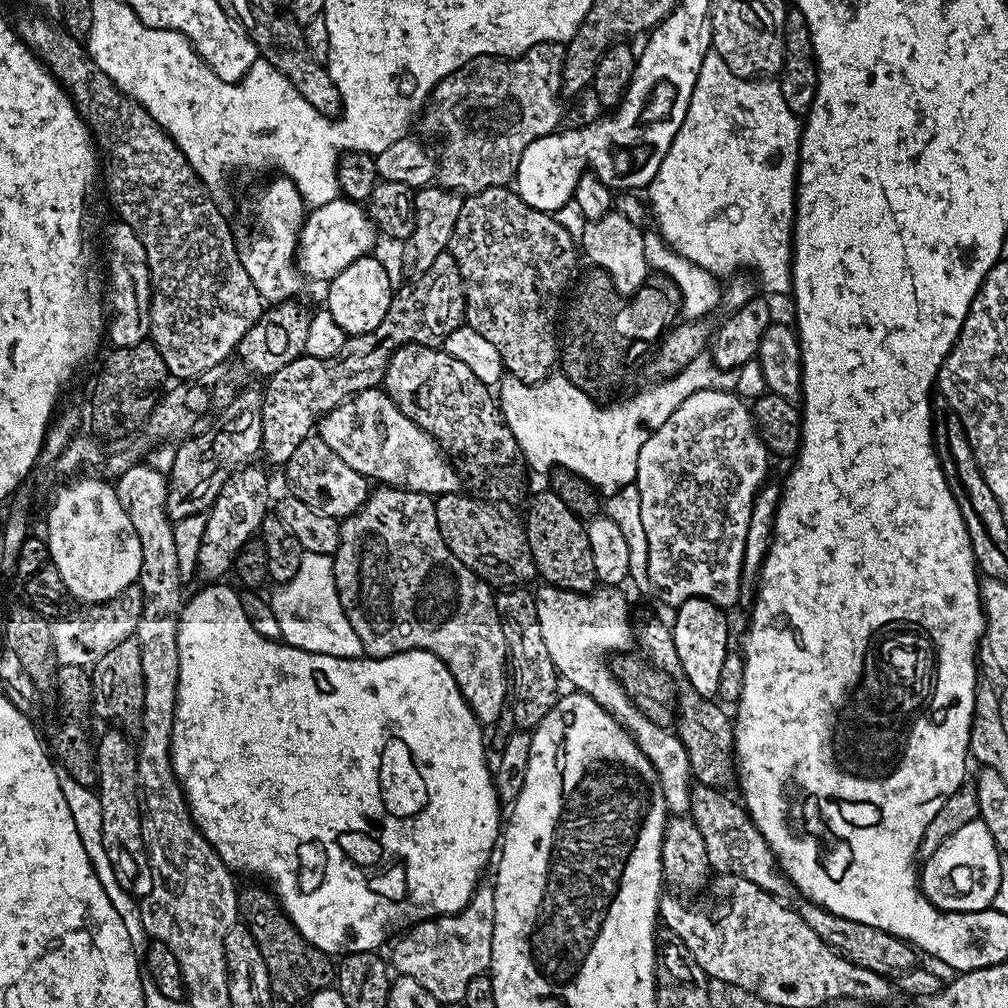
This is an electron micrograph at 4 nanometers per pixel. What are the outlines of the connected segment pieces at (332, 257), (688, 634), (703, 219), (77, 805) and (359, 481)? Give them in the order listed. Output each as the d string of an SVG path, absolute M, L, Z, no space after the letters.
M337 198L326 202L326 206L311 209L300 226L300 236L296 240L296 271L301 277L330 282L350 262L369 255L376 244L378 229L372 223L367 211L357 201Z
M690 598L685 604L679 605L675 612L676 617L670 620L670 627L674 638L674 650L678 650L678 662L684 671L684 680L705 698L715 697L723 662L730 651L725 609L709 600Z
M709 50L706 58L700 67L698 74L698 82L694 86L694 94L690 94L690 106L686 110L686 118L682 122L682 126L678 130L678 134L674 138L674 142L670 146L670 150L666 154L666 158L662 158L662 166L658 170L658 174L654 174L651 184L646 189L648 200L652 203L652 216L656 219L654 224L655 231L659 232L665 244L668 244L673 251L677 252L690 262L694 262L694 266L702 266L702 270L706 270L711 276L717 278L728 278L733 274L739 273L741 270L748 270L744 268L753 268L756 271L755 279L758 281L759 287L764 288L768 292L784 292L784 294L791 293L792 290L792 222L796 219L796 172L800 169L800 129L802 127L801 121L790 110L790 106L786 106L786 98L782 98L782 90L779 83L772 78L745 78L742 76L735 76L730 70L730 66L726 66L726 62L722 62L722 58L717 52Z
M57 765L55 773L59 780L59 786L62 789L66 804L74 817L74 826L77 827L78 836L85 847L86 856L90 859L90 864L94 868L94 874L98 877L98 882L102 885L102 890L110 899L110 904L114 906L118 916L125 923L126 934L130 937L131 950L137 958L143 959L148 953L150 937L148 931L142 925L141 910L139 901L131 896L128 891L123 890L118 883L117 875L114 874L114 868L110 863L110 858L106 855L106 848L102 845L102 812L99 793L95 789L84 787L70 778L70 774L64 767Z
M309 435L307 440L294 450L294 454L288 459L286 465L288 471L288 484L291 495L297 496L306 506L310 506L315 512L321 512L324 516L343 518L354 514L370 495L370 481L367 476L358 474L322 442L319 435Z

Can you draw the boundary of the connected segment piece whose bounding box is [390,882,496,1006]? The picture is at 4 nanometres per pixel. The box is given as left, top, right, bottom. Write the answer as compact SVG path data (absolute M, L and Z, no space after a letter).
M481 883L462 911L455 912L453 916L437 916L435 920L413 924L391 945L391 967L399 975L414 978L414 982L430 990L430 994L434 994L441 1005L459 1005L468 983L485 975L492 966L495 893L491 883Z

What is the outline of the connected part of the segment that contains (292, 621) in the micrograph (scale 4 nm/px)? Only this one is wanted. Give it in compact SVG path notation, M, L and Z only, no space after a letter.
M313 552L305 554L298 566L298 574L279 585L275 591L270 596L270 603L274 618L278 618L283 643L298 650L310 650L314 654L330 654L334 658L354 660L365 655L358 634L354 634L354 626L350 626L350 618L346 618L342 610L332 573L331 556L319 556Z

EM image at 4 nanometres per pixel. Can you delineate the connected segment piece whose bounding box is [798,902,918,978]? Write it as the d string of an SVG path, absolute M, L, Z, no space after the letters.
M804 902L801 905L798 911L806 926L810 926L810 930L814 930L814 934L818 934L818 938L822 938L826 946L830 946L835 952L854 962L854 966L862 966L862 970L874 970L874 974L887 978L917 967L917 949L913 948L907 940L900 940L874 926L862 926L862 922L850 922L850 918L830 914L824 908L819 908L817 904Z

